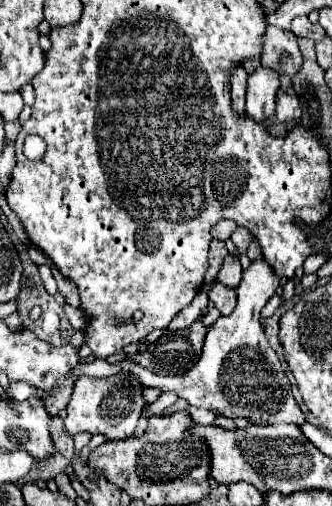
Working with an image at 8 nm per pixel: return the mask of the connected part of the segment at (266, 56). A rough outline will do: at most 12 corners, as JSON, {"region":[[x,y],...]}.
{"region":[[271,26],[261,64],[295,76],[303,58],[295,34]]}

